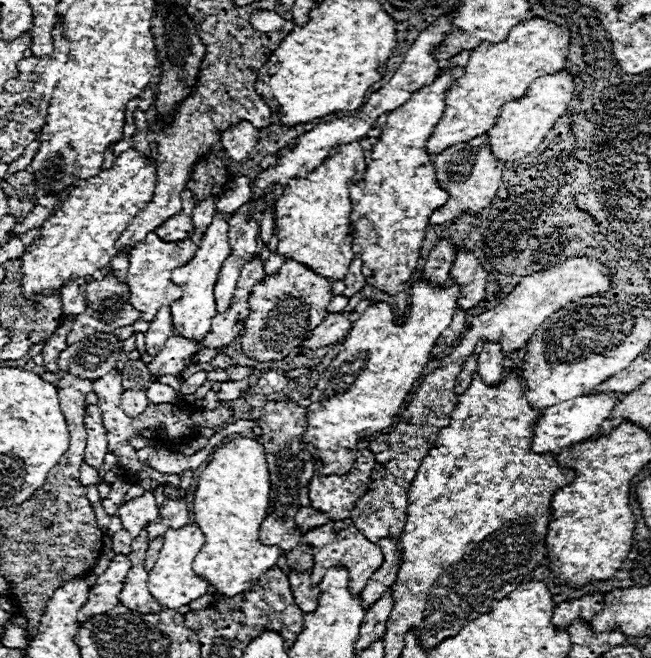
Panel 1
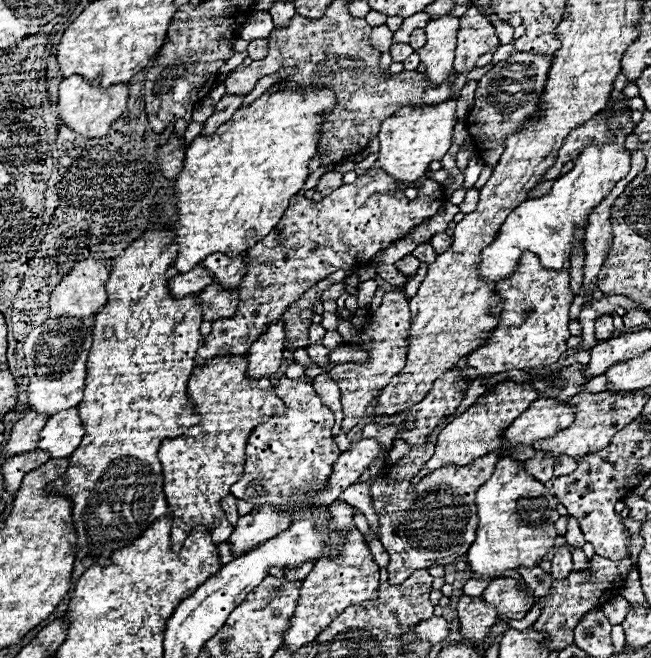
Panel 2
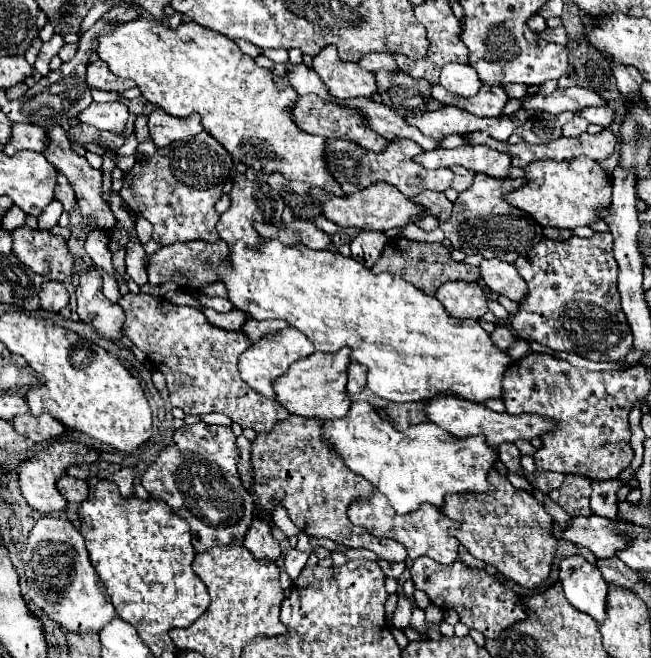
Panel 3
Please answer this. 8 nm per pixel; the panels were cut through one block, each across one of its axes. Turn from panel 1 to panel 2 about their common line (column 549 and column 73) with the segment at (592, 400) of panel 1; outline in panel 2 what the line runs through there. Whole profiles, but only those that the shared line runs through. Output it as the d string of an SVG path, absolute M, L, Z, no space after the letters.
M62 410L48 418L46 426L40 432L38 448L48 452L50 458L68 458L80 444L84 436L78 410Z

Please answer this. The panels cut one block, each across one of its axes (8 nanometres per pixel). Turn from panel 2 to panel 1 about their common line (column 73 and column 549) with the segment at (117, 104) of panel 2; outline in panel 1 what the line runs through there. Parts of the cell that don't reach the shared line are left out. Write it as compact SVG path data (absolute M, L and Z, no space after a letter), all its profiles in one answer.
M558 72L554 76L546 76L530 84L530 90L520 100L504 104L494 126L486 132L492 156L502 162L518 162L520 158L532 154L544 140L548 130L554 126L554 122L566 112L568 102L572 98L572 86L572 76L566 72Z

